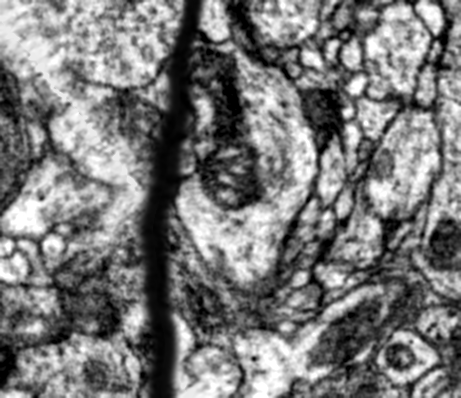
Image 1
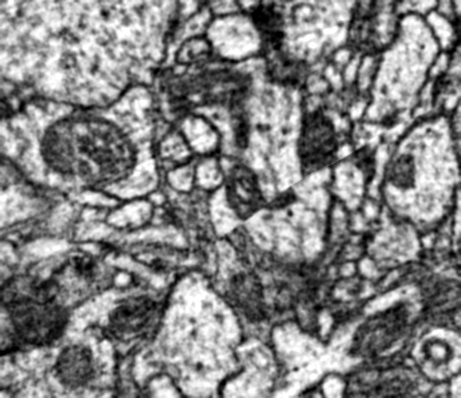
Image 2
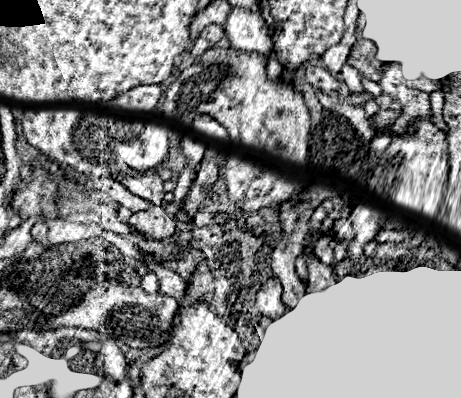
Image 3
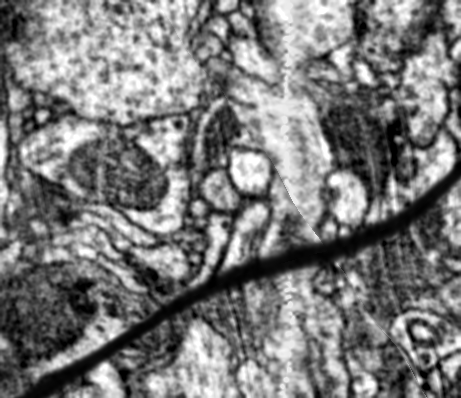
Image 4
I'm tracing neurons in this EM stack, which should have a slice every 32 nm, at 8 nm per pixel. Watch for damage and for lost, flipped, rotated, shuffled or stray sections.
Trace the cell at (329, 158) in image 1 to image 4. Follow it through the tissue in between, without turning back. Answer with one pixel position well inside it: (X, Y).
(347, 198)

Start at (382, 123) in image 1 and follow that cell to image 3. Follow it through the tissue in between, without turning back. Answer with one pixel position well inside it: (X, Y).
(384, 118)

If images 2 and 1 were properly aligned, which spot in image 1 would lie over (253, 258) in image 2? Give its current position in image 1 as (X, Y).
(200, 265)

